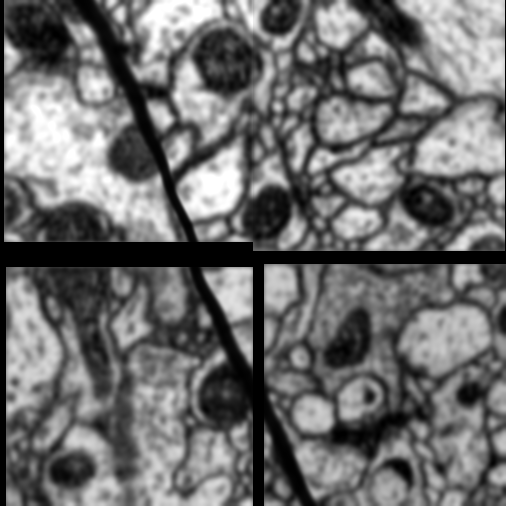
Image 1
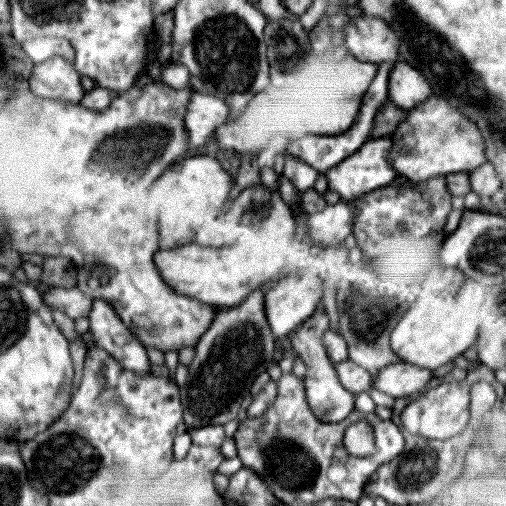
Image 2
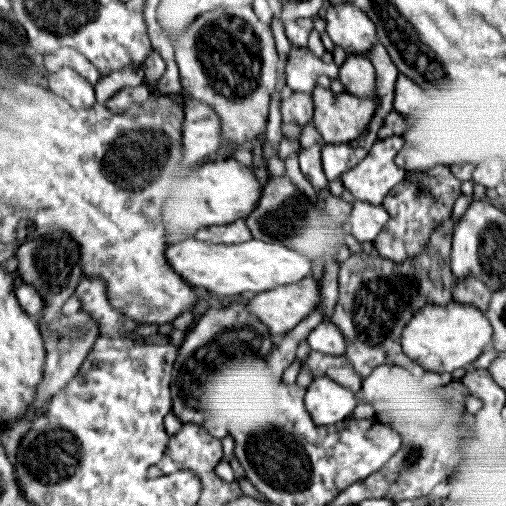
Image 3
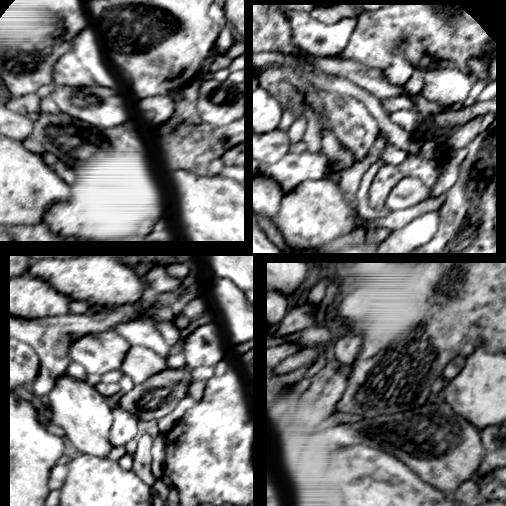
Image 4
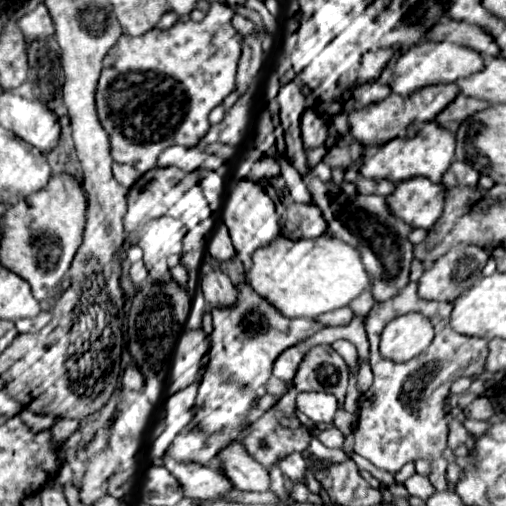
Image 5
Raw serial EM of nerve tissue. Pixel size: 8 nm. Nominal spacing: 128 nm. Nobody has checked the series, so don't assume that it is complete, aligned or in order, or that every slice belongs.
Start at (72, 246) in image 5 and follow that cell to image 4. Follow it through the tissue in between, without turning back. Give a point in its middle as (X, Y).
(441, 447)

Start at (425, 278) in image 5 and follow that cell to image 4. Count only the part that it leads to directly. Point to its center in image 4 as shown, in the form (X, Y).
(89, 104)

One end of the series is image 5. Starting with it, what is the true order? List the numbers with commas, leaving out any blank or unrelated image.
5, 4, 1, 3, 2

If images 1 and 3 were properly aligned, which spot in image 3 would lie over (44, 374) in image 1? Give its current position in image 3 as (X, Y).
(14, 365)

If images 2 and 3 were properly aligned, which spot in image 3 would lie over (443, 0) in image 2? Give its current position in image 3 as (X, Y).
(433, 16)

